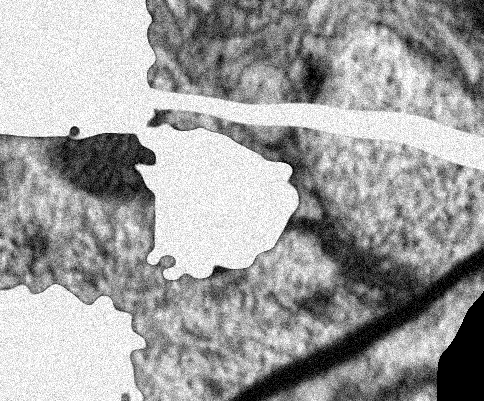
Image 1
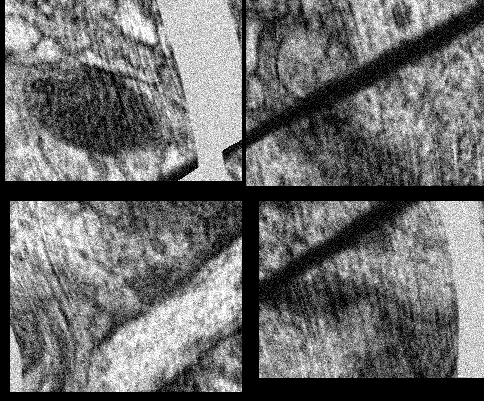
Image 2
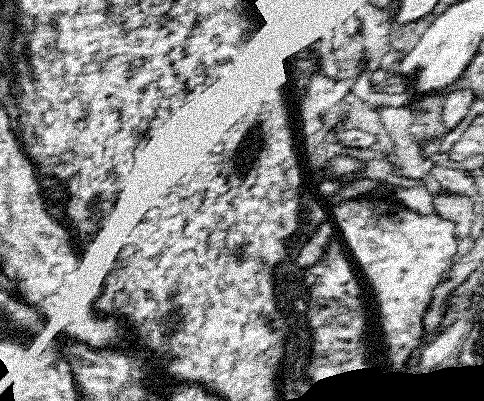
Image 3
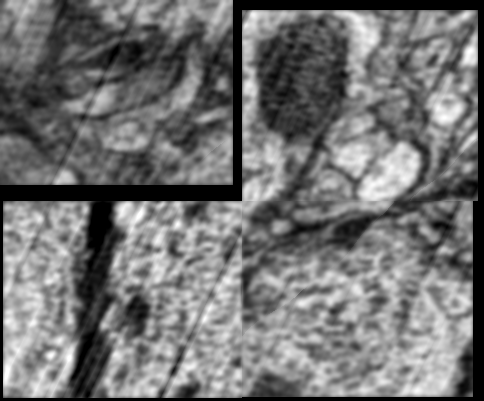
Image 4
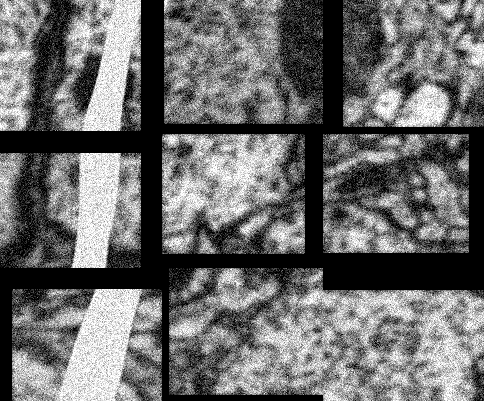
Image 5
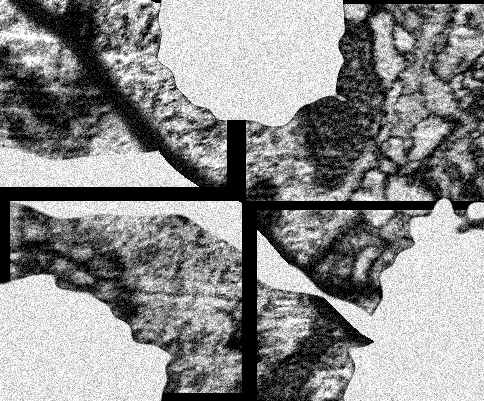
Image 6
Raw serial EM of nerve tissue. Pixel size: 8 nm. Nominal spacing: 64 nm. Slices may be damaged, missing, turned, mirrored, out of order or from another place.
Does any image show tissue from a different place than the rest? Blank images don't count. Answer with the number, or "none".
none

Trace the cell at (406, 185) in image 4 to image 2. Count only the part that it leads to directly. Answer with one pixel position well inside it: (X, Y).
(129, 14)

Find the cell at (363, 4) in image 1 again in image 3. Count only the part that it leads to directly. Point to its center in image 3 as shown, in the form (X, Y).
(459, 209)

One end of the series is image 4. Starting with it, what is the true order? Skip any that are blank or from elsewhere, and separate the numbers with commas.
4, 5, 2, 6, 1, 3

